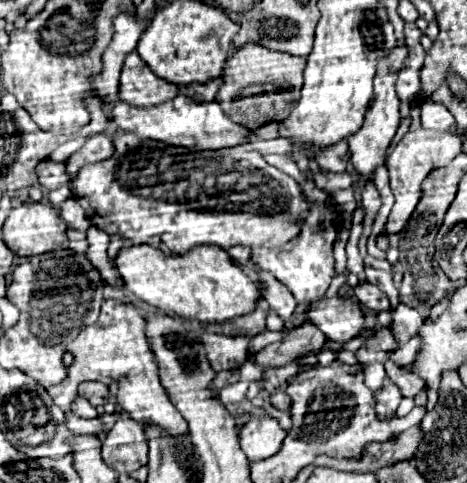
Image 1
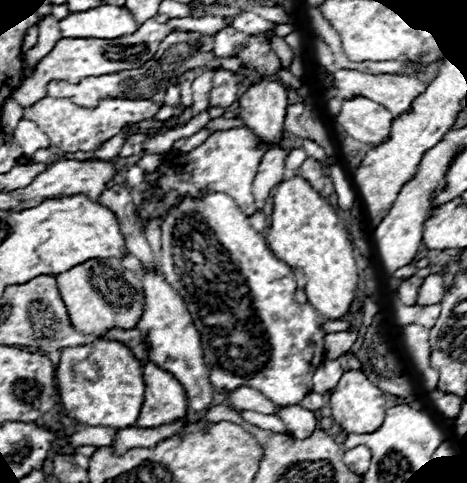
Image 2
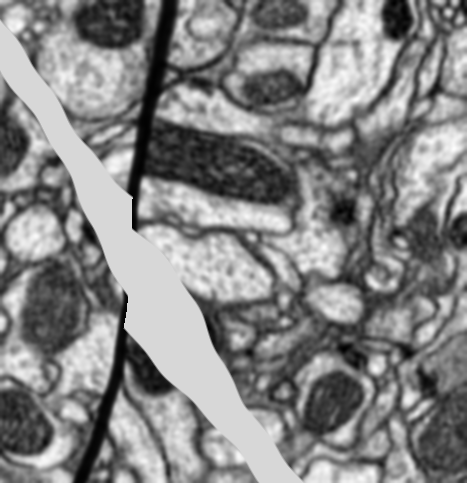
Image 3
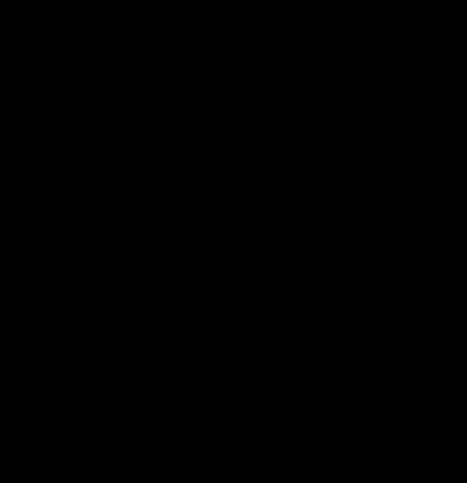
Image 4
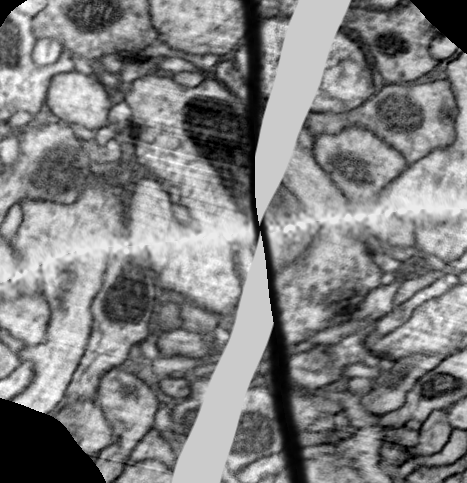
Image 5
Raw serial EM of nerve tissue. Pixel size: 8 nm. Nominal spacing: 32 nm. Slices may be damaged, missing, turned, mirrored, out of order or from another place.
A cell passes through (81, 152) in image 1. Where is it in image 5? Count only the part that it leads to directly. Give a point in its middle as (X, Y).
(193, 79)

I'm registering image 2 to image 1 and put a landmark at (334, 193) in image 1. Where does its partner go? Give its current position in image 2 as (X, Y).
(150, 178)

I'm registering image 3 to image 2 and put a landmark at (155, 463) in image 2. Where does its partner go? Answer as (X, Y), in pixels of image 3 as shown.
(128, 38)

